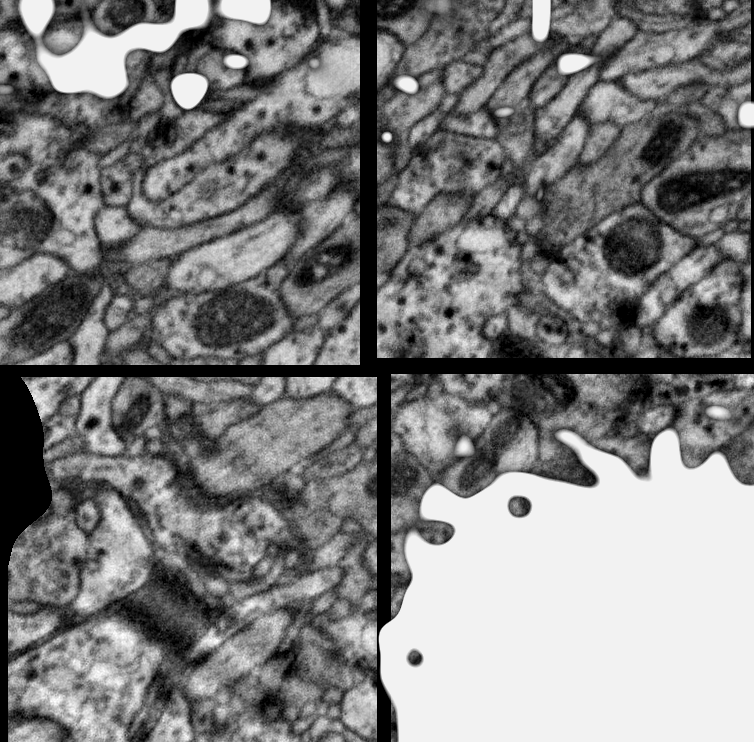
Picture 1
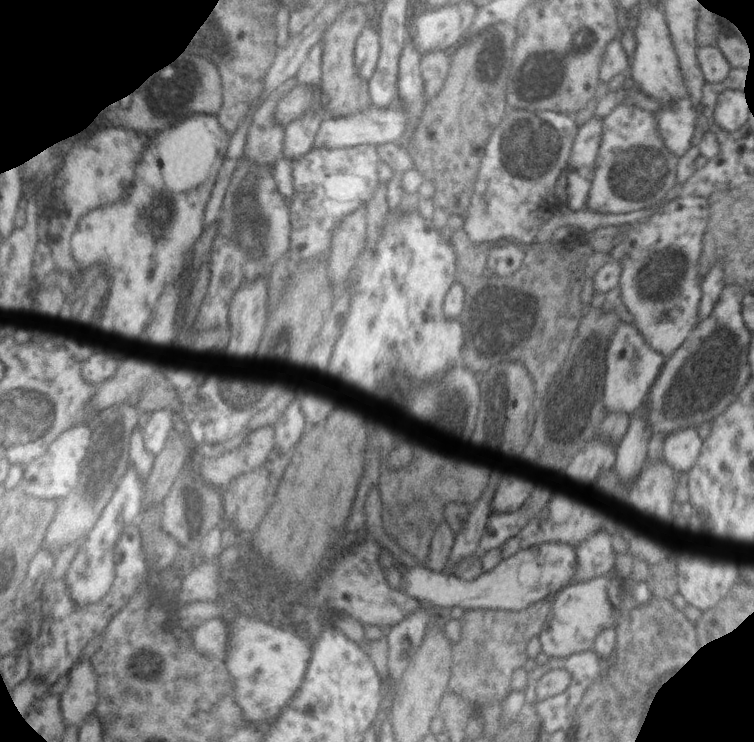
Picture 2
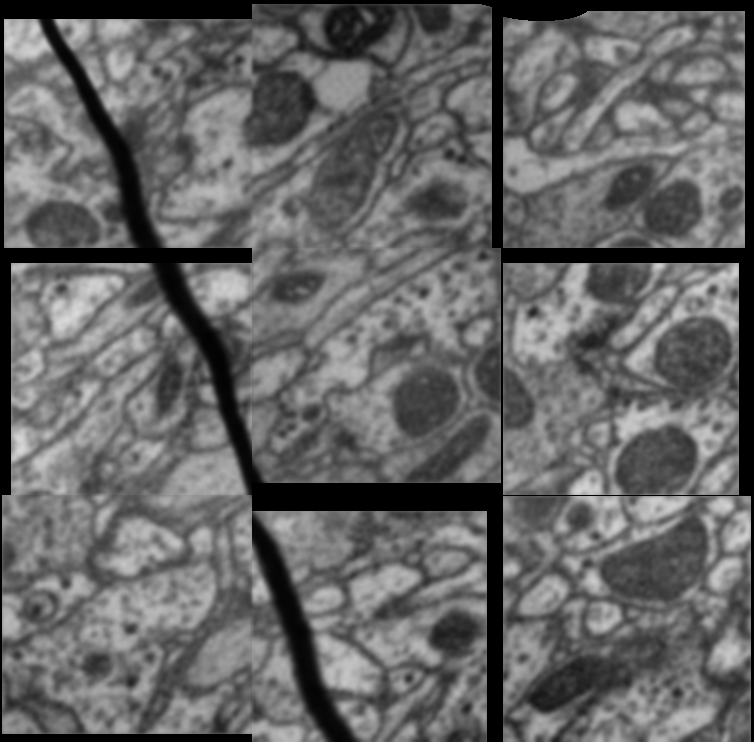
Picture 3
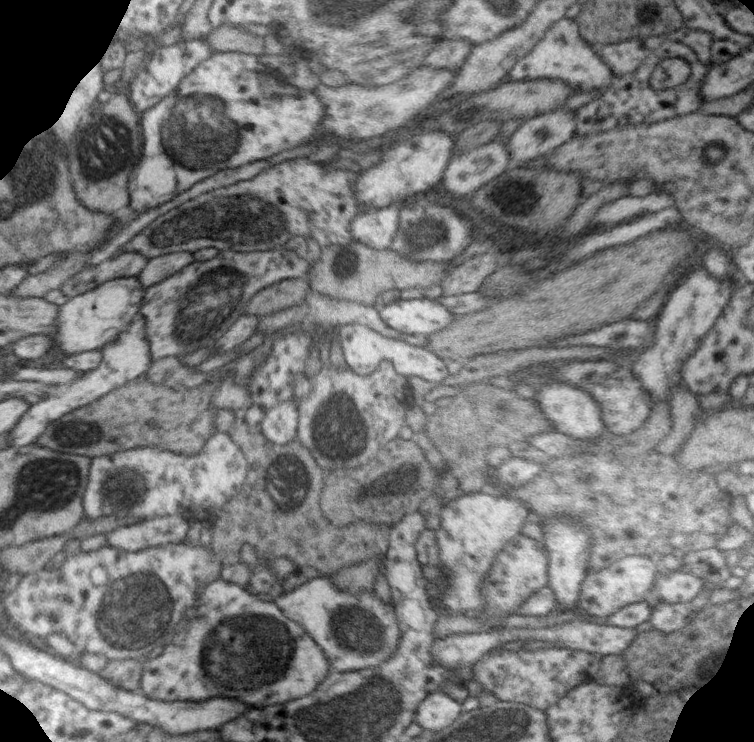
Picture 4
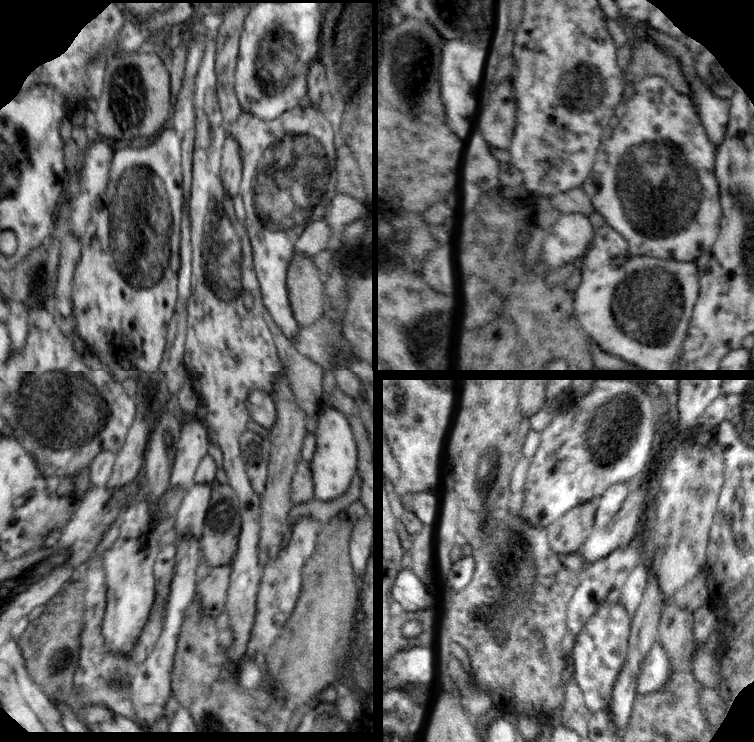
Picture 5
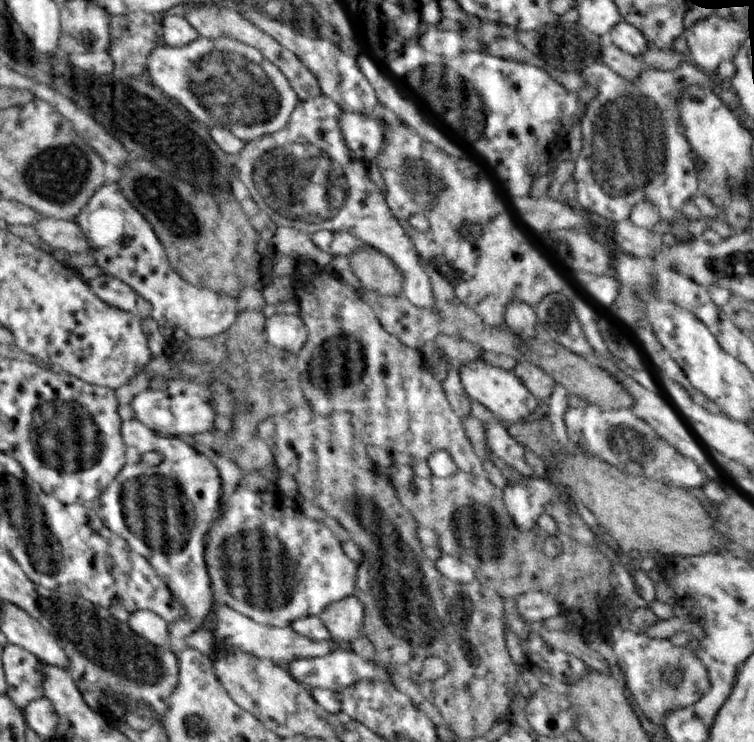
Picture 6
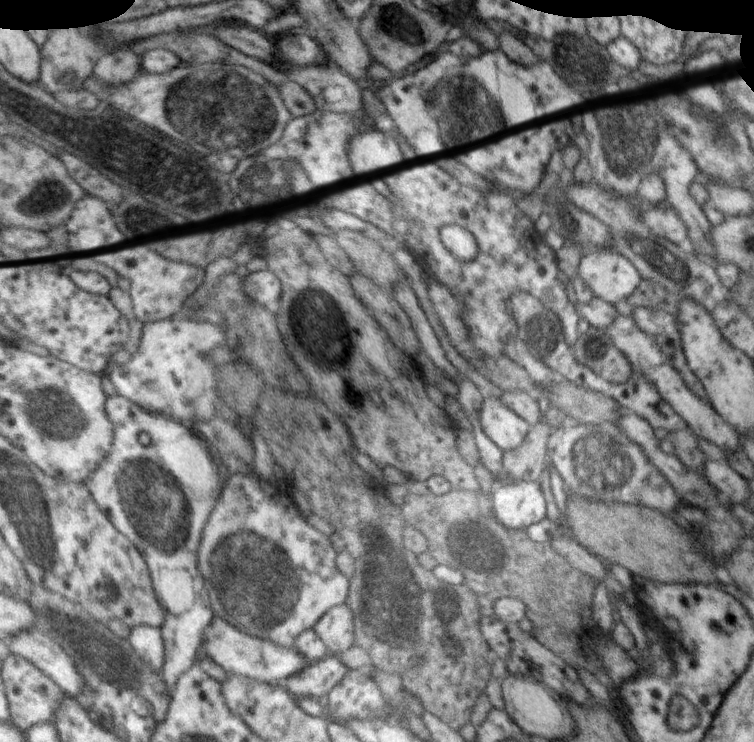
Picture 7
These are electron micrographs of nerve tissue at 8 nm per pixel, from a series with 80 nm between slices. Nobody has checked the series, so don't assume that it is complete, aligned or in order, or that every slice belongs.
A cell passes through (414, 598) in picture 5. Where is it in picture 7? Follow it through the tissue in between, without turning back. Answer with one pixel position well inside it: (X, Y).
(516, 506)

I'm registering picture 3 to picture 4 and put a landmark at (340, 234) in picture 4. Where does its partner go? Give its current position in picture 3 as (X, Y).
(276, 270)

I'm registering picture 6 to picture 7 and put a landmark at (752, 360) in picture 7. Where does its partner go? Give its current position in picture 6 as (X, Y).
(753, 372)

